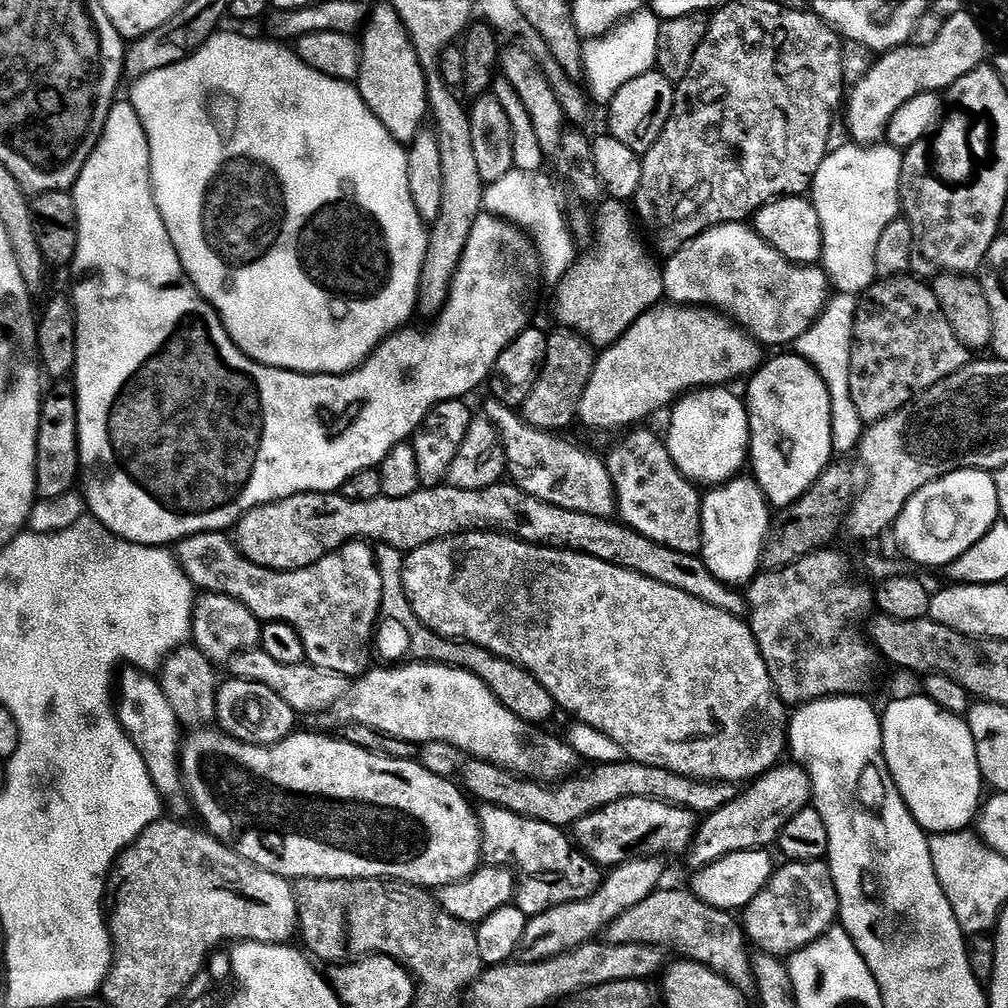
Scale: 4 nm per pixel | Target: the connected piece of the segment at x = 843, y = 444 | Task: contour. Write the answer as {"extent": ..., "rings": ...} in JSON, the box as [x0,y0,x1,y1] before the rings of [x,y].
{"extent":[794,293,866,454],"rings":[[[835,293],[825,304],[819,319],[794,342],[795,353],[815,369],[828,387],[828,401],[832,407],[832,451],[836,454],[855,453],[866,427],[864,419],[854,407],[854,400],[850,398],[850,354],[853,322],[858,308],[859,301],[855,295]]]}

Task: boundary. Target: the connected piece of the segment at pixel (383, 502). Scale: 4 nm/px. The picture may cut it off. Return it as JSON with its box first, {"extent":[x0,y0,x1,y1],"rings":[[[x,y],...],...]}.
{"extent":[234,482,749,617],"rings":[[[512,482],[491,484],[482,490],[470,491],[443,484],[434,488],[421,488],[408,498],[390,499],[379,496],[369,502],[354,502],[345,498],[340,492],[303,492],[273,504],[263,504],[260,508],[247,512],[234,526],[234,543],[237,551],[250,563],[266,567],[270,571],[284,573],[299,573],[302,568],[309,568],[324,556],[341,548],[352,541],[386,544],[402,554],[420,549],[435,540],[454,536],[459,532],[498,530],[503,528],[507,535],[515,535],[524,542],[543,546],[554,545],[567,548],[569,551],[586,553],[587,556],[598,558],[600,561],[610,561],[622,565],[624,569],[640,573],[651,580],[662,582],[664,585],[674,586],[716,609],[722,609],[732,616],[745,617],[749,613],[747,597],[737,589],[721,583],[709,572],[701,557],[697,555],[680,555],[666,547],[658,546],[649,539],[642,538],[631,528],[614,520],[587,515],[584,512],[568,511],[560,505],[550,504],[538,496],[522,492],[519,485]]]}

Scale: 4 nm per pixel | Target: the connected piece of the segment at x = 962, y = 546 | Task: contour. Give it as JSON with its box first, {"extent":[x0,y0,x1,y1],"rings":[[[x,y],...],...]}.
{"extent":[894,470,1000,569],"rings":[[[965,470],[946,474],[917,492],[896,521],[894,533],[901,550],[914,563],[943,569],[966,554],[1000,519],[995,475]]]}

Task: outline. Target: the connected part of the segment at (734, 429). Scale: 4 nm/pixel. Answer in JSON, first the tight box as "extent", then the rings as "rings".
{"extent":[666,407,750,486],"rings":[[[747,407],[724,408],[719,412],[712,408],[707,412],[704,408],[692,408],[689,412],[676,412],[672,421],[668,424],[668,436],[666,435],[668,452],[672,455],[672,461],[685,479],[696,486],[719,486],[728,483],[745,467],[750,456],[750,445],[748,442],[748,410]]]}

